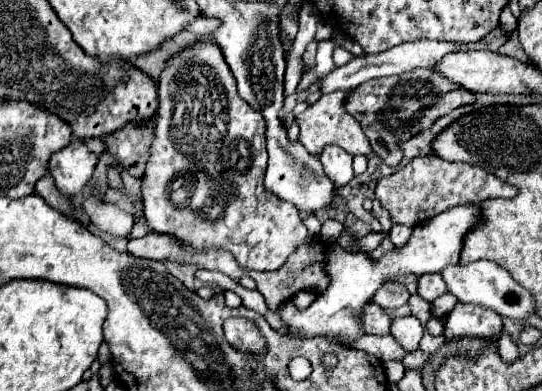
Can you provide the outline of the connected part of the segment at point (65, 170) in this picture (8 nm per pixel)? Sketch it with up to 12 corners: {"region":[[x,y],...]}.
{"region":[[80,140],[50,158],[58,192],[82,194],[98,164]]}

